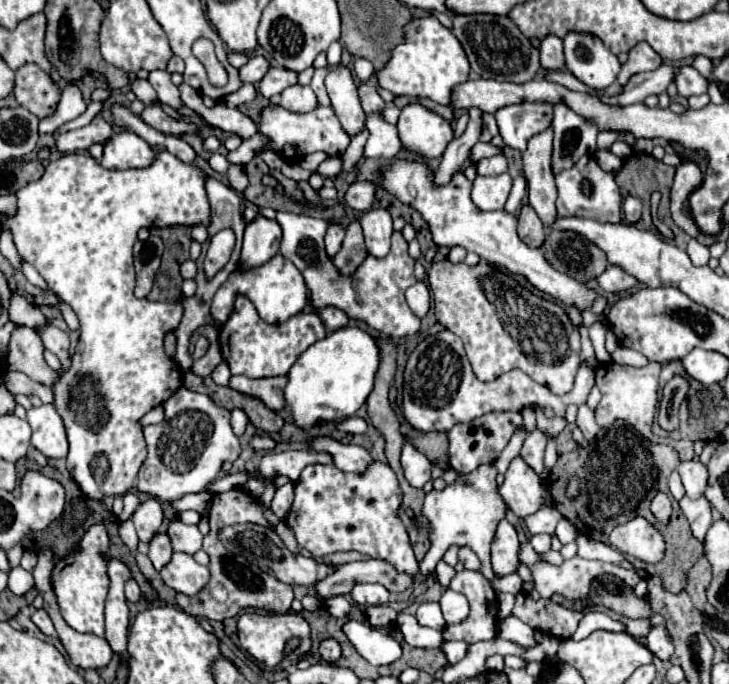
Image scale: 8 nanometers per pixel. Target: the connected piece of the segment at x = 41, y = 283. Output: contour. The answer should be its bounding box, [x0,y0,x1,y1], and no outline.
[22,263,50,291]

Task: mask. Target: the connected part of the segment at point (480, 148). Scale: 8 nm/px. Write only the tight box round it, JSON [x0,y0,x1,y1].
[468,143,502,163]

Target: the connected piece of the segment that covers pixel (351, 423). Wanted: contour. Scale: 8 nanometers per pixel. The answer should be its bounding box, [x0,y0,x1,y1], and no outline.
[336,417,366,433]

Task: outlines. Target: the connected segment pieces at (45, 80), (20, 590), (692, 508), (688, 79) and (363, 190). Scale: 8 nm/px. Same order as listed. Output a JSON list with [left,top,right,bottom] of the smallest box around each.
[[14,65,60,119],[8,565,34,595],[680,497,712,539],[676,65,708,97],[344,181,374,211]]

